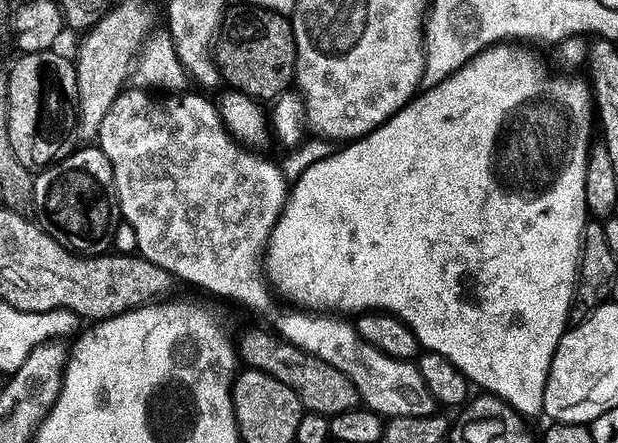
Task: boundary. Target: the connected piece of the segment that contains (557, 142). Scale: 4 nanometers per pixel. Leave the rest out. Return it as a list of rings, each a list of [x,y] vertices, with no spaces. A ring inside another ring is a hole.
[[[502,44],[477,55],[467,66],[447,78],[439,86],[424,89],[415,101],[395,114],[381,128],[358,142],[344,145],[328,159],[313,164],[289,190],[287,206],[271,238],[267,241],[265,273],[274,293],[292,307],[308,312],[326,312],[336,316],[358,316],[372,312],[400,318],[417,336],[420,347],[453,363],[472,387],[480,386],[492,398],[508,402],[521,417],[542,419],[545,388],[551,365],[564,334],[569,329],[571,302],[577,298],[579,260],[583,252],[583,233],[589,221],[586,200],[586,173],[589,172],[593,147],[591,122],[596,121],[597,107],[591,87],[579,76],[556,76],[535,54],[518,50],[515,44]],[[475,70],[475,90],[471,90],[471,74]]]

